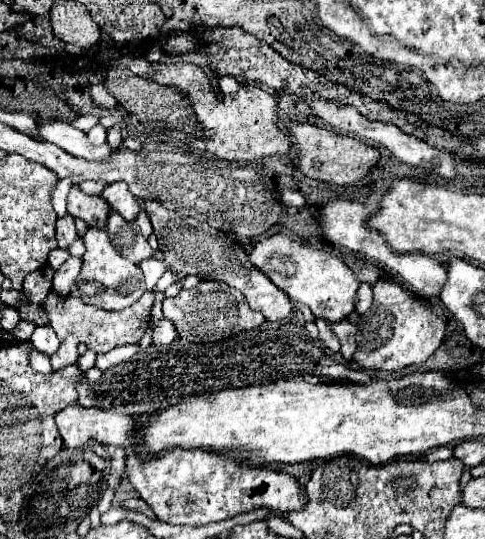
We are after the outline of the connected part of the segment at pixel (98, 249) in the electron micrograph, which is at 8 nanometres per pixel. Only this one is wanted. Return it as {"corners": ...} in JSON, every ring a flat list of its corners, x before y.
{"corners":[[89,227,89,231,83,237,85,241,85,255,83,255,83,269,71,289,73,297,79,297,87,305,95,305,105,311,119,311,129,305,133,305,143,293,145,293,145,283,143,283,143,273,141,269,127,261,109,241,109,235,105,229,95,229]]}

